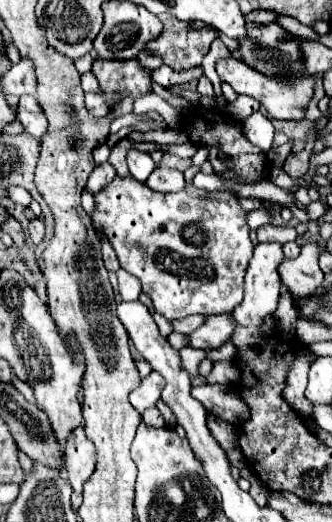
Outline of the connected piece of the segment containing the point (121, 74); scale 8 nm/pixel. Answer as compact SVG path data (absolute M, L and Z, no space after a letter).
M95 59L91 71L103 89L103 99L107 105L111 105L115 97L139 99L143 95L153 93L151 71L141 67L137 59L129 59L129 61Z

